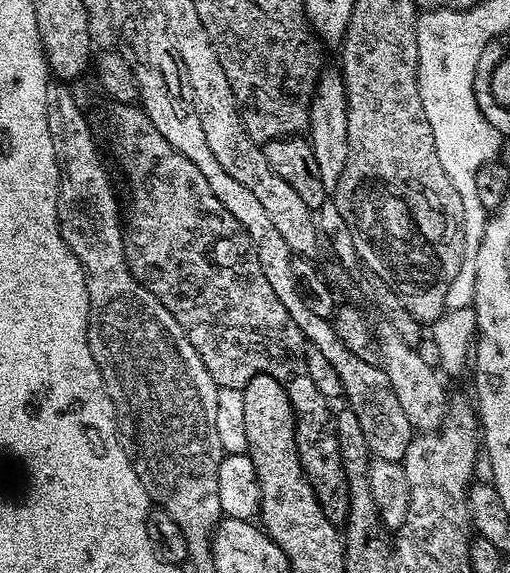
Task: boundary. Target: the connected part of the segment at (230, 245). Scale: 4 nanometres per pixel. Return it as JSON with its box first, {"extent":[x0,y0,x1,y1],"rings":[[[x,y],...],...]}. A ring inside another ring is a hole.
{"extent":[111,102,349,529],"rings":[[[131,102],[120,103],[118,107],[111,116],[111,140],[115,143],[119,168],[131,191],[131,201],[125,204],[123,249],[133,278],[137,278],[137,282],[156,296],[173,318],[177,318],[181,330],[185,330],[189,342],[193,342],[197,354],[201,354],[205,370],[209,370],[220,388],[242,389],[257,374],[269,374],[285,386],[285,394],[289,394],[289,402],[295,411],[297,458],[301,458],[303,473],[313,486],[325,518],[329,518],[335,528],[342,529],[349,514],[349,482],[339,453],[333,408],[325,394],[317,390],[313,378],[309,378],[309,345],[301,330],[297,330],[297,322],[289,318],[289,310],[281,306],[265,274],[261,274],[249,234],[241,222],[217,202],[217,194],[209,190],[209,182],[205,182],[201,170],[197,170],[185,154],[165,142],[161,130],[153,126],[142,107]]]}

